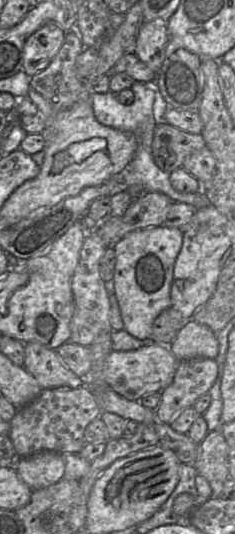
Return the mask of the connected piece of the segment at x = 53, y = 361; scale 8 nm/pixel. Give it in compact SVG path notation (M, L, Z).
M35 341L24 344L24 368L38 381L42 389L78 388L85 384L86 379L78 377L64 365L56 349Z

